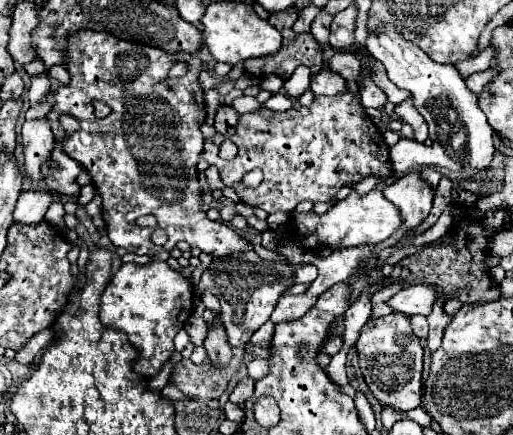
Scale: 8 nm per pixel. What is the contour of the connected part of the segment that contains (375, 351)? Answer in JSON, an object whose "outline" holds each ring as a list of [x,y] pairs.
{"outline":[[[391,313],[385,317],[369,319],[355,343],[359,369],[373,397],[383,407],[397,411],[411,411],[421,405],[421,371],[423,371],[423,347],[419,337],[411,331],[409,317],[403,313]]]}

